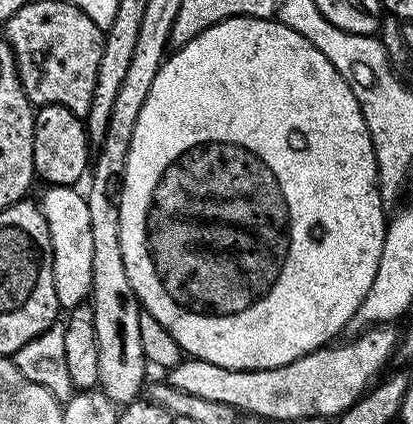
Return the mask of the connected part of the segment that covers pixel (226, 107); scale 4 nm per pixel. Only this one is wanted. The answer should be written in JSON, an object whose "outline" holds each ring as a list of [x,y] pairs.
{"outline":[[[273,18],[225,19],[223,23],[209,27],[192,41],[181,44],[175,51],[178,52],[174,56],[171,54],[163,62],[156,81],[152,81],[152,93],[148,93],[148,101],[144,101],[144,109],[140,109],[140,121],[136,121],[136,133],[132,133],[132,145],[128,149],[128,165],[126,175],[122,179],[122,200],[118,202],[120,250],[124,252],[124,269],[128,269],[128,281],[132,281],[132,289],[136,293],[139,304],[148,313],[152,313],[152,317],[156,317],[156,321],[160,321],[160,325],[164,325],[164,329],[172,333],[172,337],[176,337],[176,341],[182,346],[187,356],[212,361],[212,365],[241,371],[283,367],[296,361],[300,356],[315,351],[317,347],[327,346],[331,341],[337,340],[341,336],[338,334],[350,327],[350,318],[354,316],[356,309],[360,309],[360,301],[368,297],[368,289],[372,289],[372,281],[376,281],[376,269],[380,265],[380,249],[384,249],[388,211],[382,202],[382,194],[378,188],[376,153],[372,145],[372,137],[368,133],[368,125],[364,121],[364,113],[360,113],[360,105],[352,89],[346,84],[342,74],[330,63],[330,59],[324,57],[324,53],[320,53],[320,49],[313,47],[307,39],[300,37],[300,33],[288,29],[281,21],[275,21]]]}

